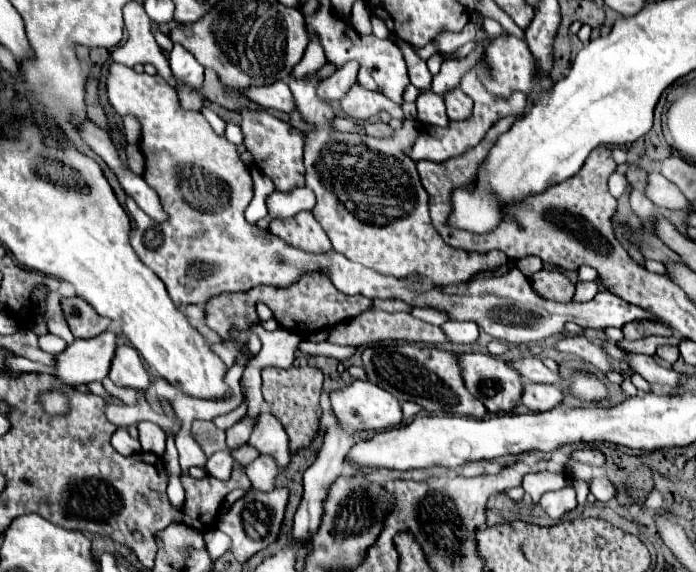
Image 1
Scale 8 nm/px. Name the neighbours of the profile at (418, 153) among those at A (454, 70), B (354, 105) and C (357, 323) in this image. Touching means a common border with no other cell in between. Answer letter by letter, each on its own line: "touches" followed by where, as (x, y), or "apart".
A: touches (466, 71)
B: apart
C: apart

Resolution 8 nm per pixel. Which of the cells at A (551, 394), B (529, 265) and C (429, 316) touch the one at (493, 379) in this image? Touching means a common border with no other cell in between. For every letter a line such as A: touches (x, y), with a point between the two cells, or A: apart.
A: touches (520, 392)
B: apart
C: apart

